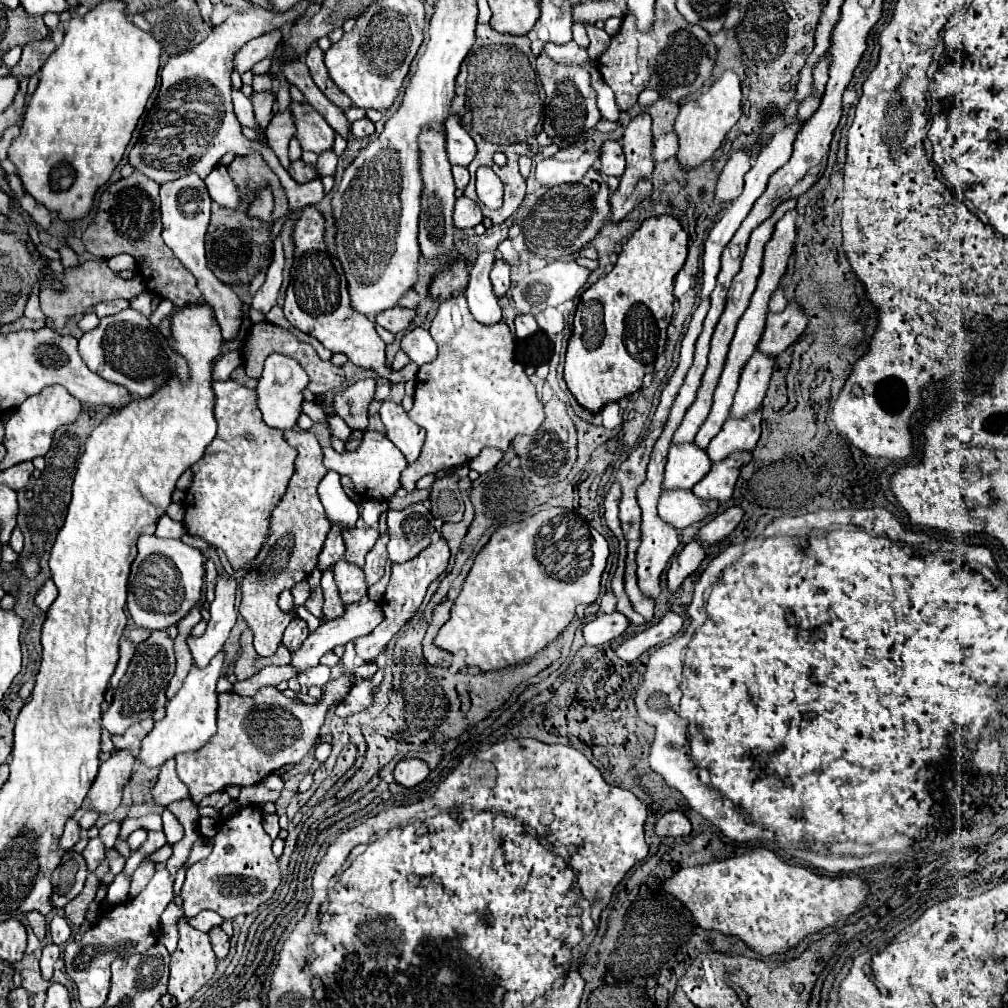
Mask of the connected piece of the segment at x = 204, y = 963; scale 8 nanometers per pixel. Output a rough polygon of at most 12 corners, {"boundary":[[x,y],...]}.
{"boundary":[[178,919],[168,993],[186,1003],[216,971],[210,935]]}

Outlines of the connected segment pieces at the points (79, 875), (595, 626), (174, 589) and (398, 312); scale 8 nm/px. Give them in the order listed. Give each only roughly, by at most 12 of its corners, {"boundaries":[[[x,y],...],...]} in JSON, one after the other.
{"boundaries":[[[66,851],[52,903],[74,899],[86,881],[82,853]],[[618,611],[582,627],[586,645],[620,637],[628,619]],[[142,535],[128,577],[136,627],[168,629],[198,603],[202,553]],[[392,307],[376,315],[390,333],[402,333],[416,317],[414,309]]]}

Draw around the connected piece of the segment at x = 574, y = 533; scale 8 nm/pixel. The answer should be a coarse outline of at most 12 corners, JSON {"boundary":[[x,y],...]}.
{"boundary":[[574,509],[500,527],[434,643],[518,665],[598,599]]}

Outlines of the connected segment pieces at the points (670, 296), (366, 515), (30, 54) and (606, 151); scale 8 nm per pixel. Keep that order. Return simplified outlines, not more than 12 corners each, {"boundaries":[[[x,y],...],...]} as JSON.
{"boundaries":[[[648,217],[580,295],[564,381],[596,413],[666,345],[688,235]],[[362,501],[362,519],[378,527],[378,519],[388,511],[386,501]],[[50,37],[28,43],[12,67],[14,77],[34,75],[56,49]],[[618,141],[600,147],[600,173],[620,177],[624,153]]]}

